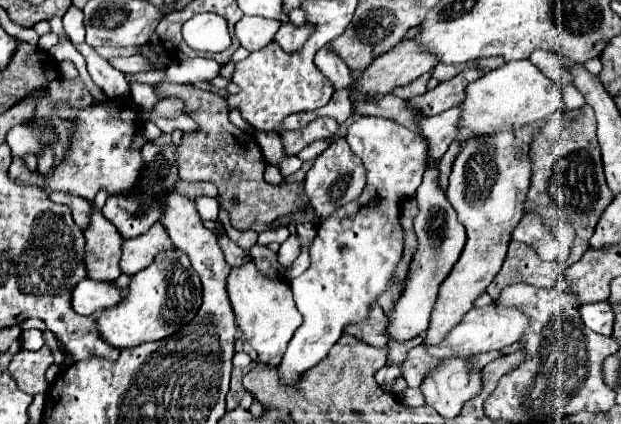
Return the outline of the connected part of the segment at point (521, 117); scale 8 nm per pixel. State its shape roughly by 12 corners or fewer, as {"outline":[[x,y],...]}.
{"outline":[[530,60],[468,84],[458,142],[514,132],[562,106]]}

